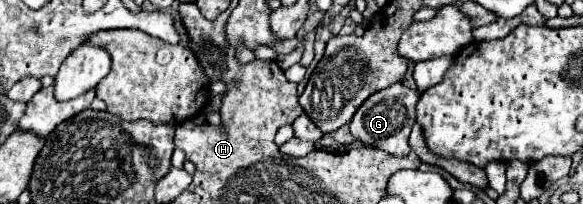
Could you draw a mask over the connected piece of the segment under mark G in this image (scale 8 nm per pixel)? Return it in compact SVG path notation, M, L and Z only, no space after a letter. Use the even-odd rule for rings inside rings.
M393 83L387 89L381 89L377 93L373 93L363 105L361 109L357 109L357 113L353 115L353 121L349 123L351 135L355 137L355 141L361 141L369 147L381 149L389 155L395 157L405 157L411 149L409 149L409 133L411 127L415 123L415 105L419 101L419 91L417 89L409 89L401 83Z

